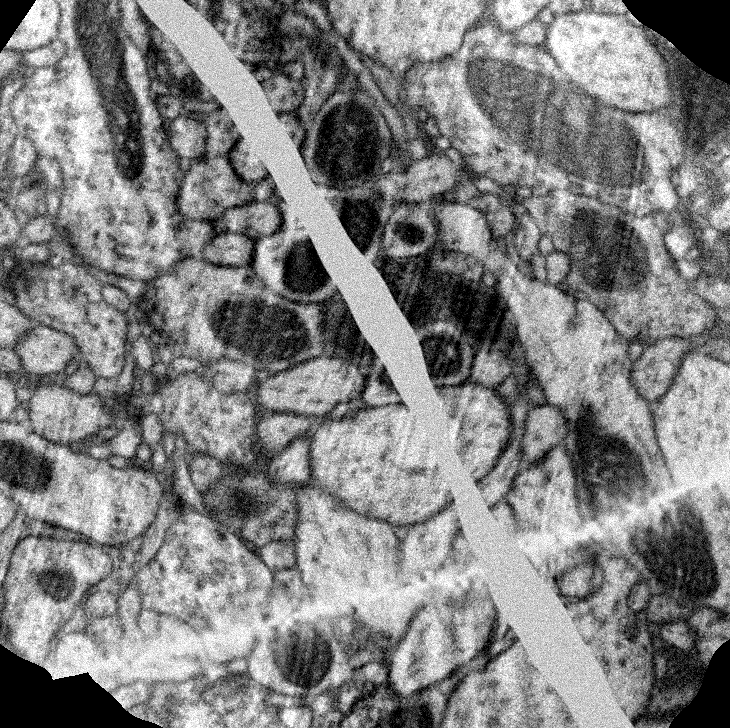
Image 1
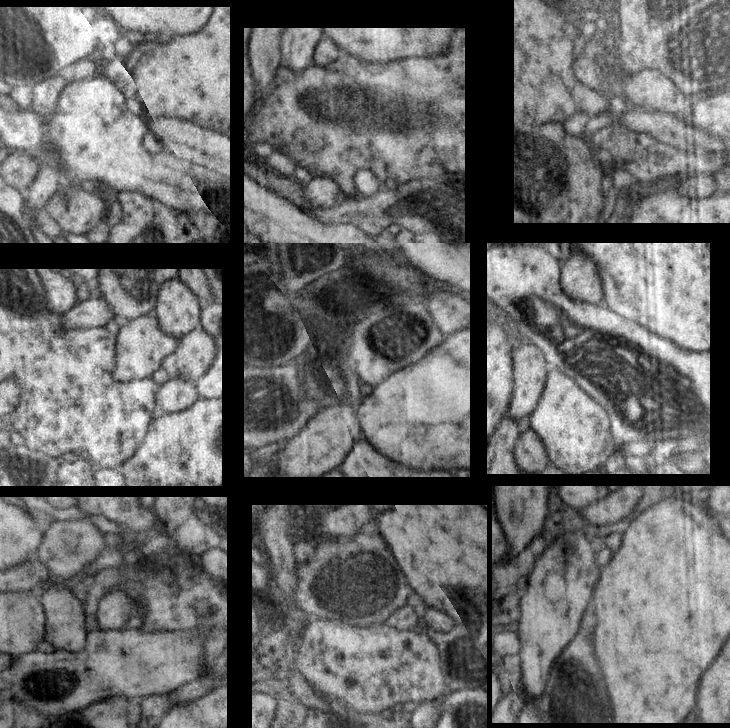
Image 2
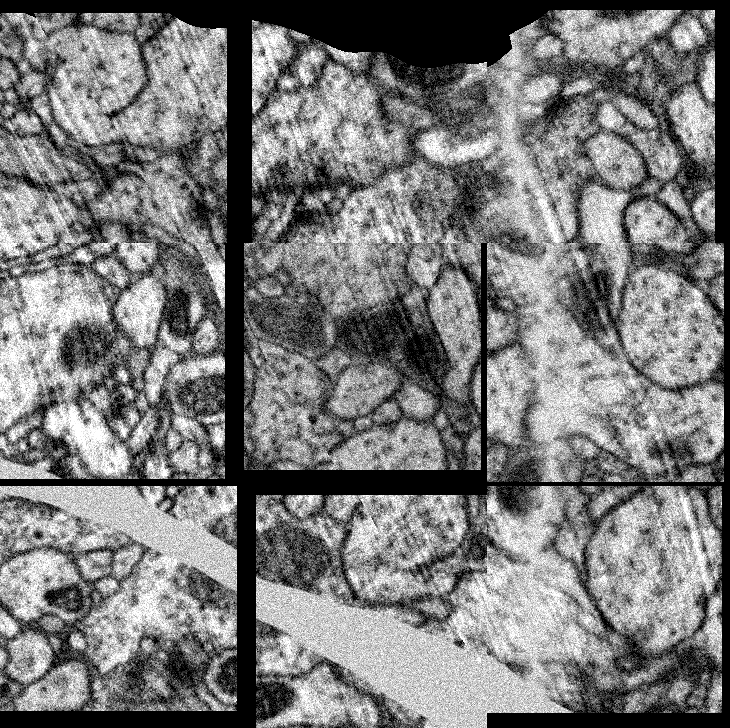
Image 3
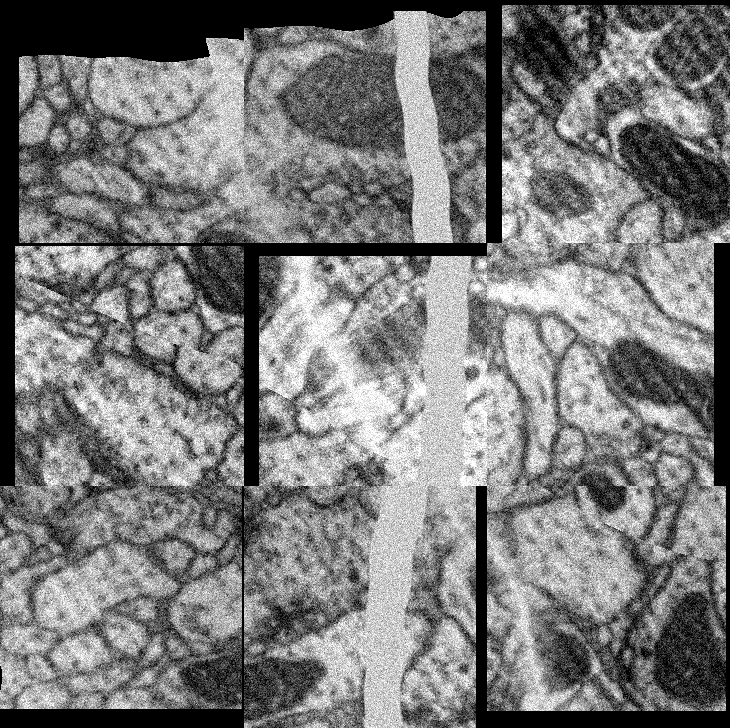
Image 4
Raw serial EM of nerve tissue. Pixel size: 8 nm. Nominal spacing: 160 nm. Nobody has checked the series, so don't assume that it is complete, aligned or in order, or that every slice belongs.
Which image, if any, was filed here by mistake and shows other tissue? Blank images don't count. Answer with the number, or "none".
none

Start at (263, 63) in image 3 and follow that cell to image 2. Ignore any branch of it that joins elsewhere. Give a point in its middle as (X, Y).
(209, 79)

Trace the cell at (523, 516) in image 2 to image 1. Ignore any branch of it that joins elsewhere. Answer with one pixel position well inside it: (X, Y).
(426, 546)

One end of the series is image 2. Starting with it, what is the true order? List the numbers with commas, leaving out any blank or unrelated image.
2, 1, 4, 3

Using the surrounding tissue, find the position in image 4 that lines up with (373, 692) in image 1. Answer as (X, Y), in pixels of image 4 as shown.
(634, 640)

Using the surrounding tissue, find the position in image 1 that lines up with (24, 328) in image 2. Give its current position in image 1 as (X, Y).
(101, 114)

